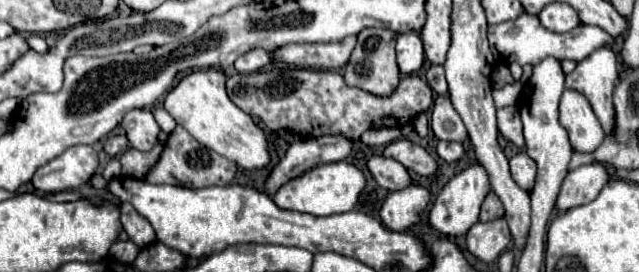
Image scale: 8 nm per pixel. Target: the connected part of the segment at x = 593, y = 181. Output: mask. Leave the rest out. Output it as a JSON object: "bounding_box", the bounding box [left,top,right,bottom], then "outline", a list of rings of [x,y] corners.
{"bounding_box":[556,162,610,212],"outline":[[[590,162],[568,172],[560,188],[556,208],[564,212],[574,206],[592,202],[600,194],[600,190],[606,186],[608,178],[610,174],[602,162]]]}

